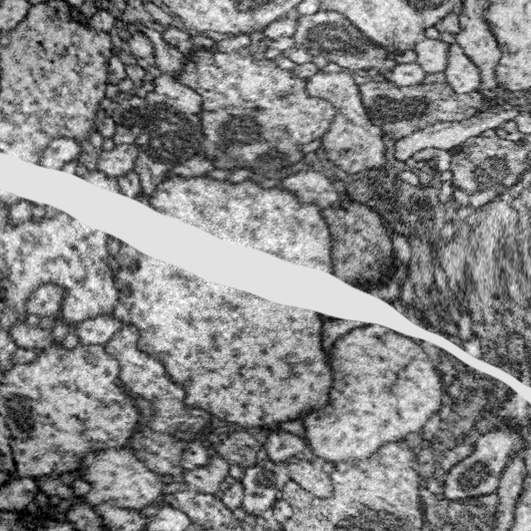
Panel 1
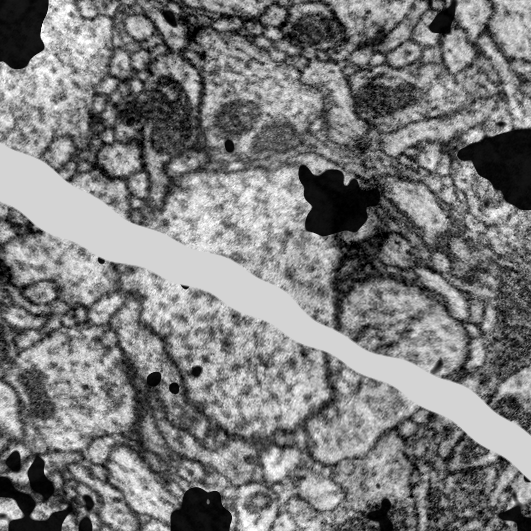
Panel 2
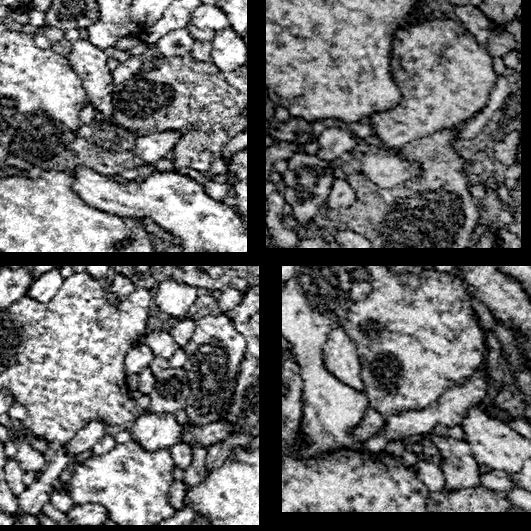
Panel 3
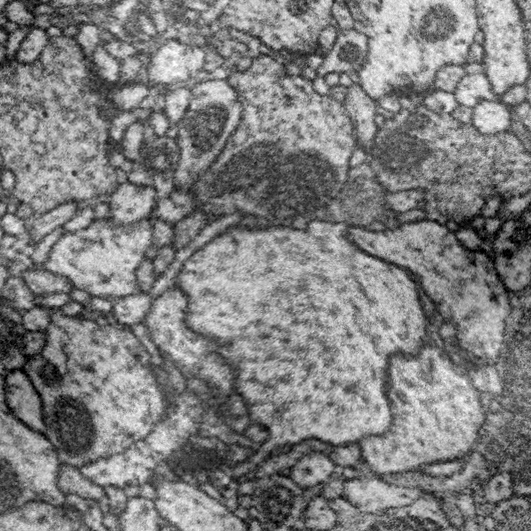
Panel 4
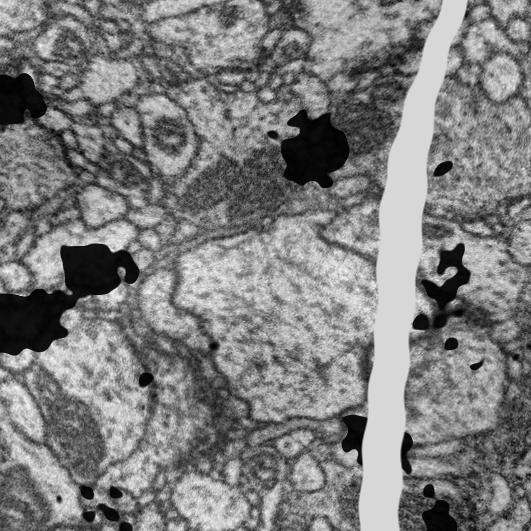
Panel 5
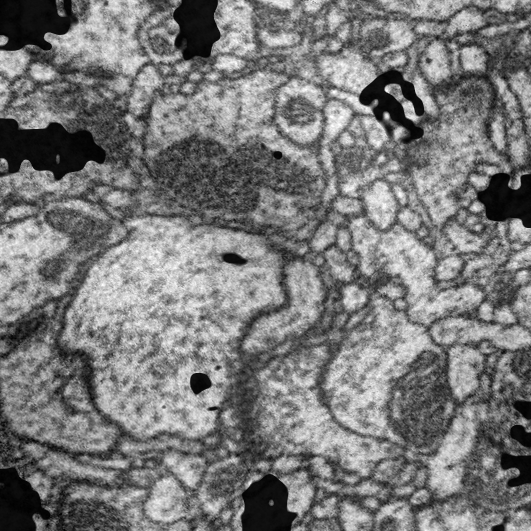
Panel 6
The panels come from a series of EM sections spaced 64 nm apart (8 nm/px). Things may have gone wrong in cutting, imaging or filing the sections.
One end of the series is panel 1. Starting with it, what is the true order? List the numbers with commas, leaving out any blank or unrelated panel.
1, 2, 3, 4, 5, 6

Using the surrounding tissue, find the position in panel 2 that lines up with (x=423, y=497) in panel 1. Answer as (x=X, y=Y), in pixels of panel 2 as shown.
(x=421, y=482)

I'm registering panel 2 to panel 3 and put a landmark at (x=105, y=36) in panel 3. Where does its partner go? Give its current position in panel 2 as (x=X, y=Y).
(x=339, y=51)

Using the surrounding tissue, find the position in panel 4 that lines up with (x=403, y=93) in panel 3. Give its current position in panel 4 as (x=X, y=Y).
(x=391, y=414)

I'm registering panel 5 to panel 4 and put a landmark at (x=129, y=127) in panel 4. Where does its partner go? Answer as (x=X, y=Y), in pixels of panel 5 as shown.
(x=85, y=134)

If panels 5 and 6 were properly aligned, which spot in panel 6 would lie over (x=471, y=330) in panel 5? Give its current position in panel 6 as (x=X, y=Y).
(x=31, y=342)

